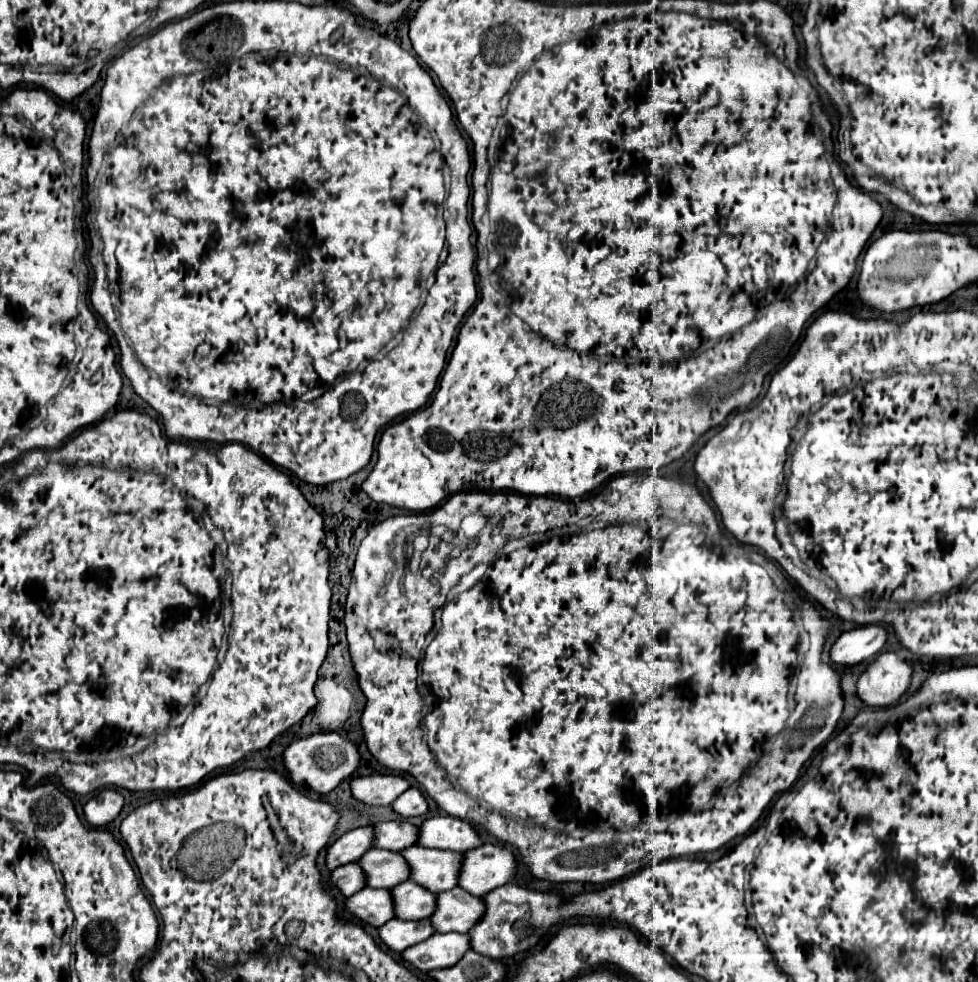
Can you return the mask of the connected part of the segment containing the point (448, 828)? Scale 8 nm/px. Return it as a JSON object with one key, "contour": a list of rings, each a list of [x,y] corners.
{"contour":[[[432,817],[420,825],[420,839],[418,845],[422,847],[436,847],[436,849],[450,849],[450,851],[470,851],[476,845],[482,845],[480,833],[462,819],[456,817]]]}

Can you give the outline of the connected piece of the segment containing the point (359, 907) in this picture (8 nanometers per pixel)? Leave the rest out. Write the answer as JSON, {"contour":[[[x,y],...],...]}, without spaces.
{"contour":[[[366,887],[356,895],[348,897],[346,909],[356,915],[360,921],[370,923],[374,927],[382,927],[390,919],[396,917],[392,909],[392,895],[386,889],[372,889]]]}

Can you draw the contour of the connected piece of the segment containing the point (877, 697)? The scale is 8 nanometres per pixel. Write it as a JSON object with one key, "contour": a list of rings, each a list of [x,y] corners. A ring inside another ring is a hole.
{"contour":[[[896,653],[878,655],[858,677],[856,693],[868,707],[894,705],[910,687],[912,667]]]}

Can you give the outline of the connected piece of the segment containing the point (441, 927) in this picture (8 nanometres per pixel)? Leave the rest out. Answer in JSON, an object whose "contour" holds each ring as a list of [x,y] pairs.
{"contour":[[[454,887],[450,891],[438,893],[436,911],[430,921],[440,933],[468,933],[484,917],[484,911],[486,905],[482,897],[468,895],[468,891],[462,887]]]}

